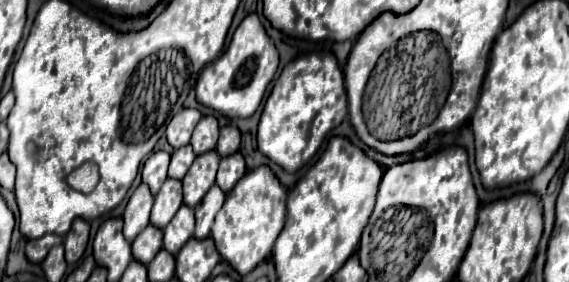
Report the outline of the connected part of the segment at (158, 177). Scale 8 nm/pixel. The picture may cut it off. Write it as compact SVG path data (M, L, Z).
M154 152L146 162L144 162L144 168L142 168L142 180L150 186L150 192L156 194L162 186L162 182L168 178L166 172L168 172L168 162L170 162L170 154L168 152Z

